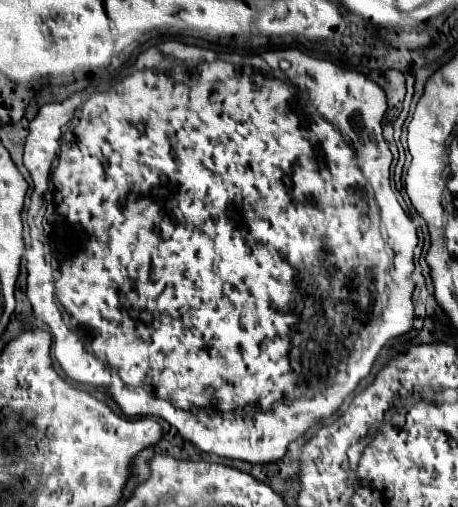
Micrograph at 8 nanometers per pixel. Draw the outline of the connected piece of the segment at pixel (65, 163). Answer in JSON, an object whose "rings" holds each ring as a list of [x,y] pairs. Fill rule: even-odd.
{"rings":[[[164,42],[164,44],[170,44],[170,46],[160,46],[160,48],[174,48],[170,52],[174,64],[154,64],[154,50],[158,52],[160,58],[164,58],[162,50],[154,46],[148,52],[140,54],[134,66],[124,68],[118,82],[110,84],[106,90],[90,92],[78,110],[76,110],[76,94],[74,94],[60,104],[44,104],[38,110],[36,118],[28,124],[28,136],[24,146],[24,156],[26,156],[24,166],[30,172],[26,179],[30,180],[32,176],[34,192],[32,192],[32,204],[30,204],[27,190],[23,212],[29,206],[34,206],[28,214],[30,218],[40,216],[38,212],[46,209],[44,194],[50,184],[50,172],[56,156],[58,156],[58,166],[52,172],[54,196],[50,200],[50,206],[44,218],[44,231],[43,227],[42,230],[26,230],[26,228],[23,230],[26,251],[29,251],[26,264],[26,270],[28,270],[26,294],[34,306],[36,316],[50,328],[54,336],[54,356],[60,362],[66,376],[70,376],[76,382],[106,388],[126,416],[154,414],[164,418],[170,426],[174,426],[182,434],[182,438],[194,442],[200,450],[208,454],[216,454],[222,458],[238,458],[238,460],[258,462],[258,464],[274,462],[282,458],[286,454],[288,444],[300,439],[298,436],[302,436],[316,420],[317,424],[301,439],[312,438],[322,424],[336,420],[338,417],[332,414],[340,408],[344,398],[354,392],[358,382],[370,374],[372,364],[378,352],[382,350],[382,346],[386,346],[386,342],[390,342],[392,338],[398,338],[410,332],[414,324],[412,272],[414,272],[414,248],[418,244],[418,234],[412,220],[408,218],[408,214],[404,214],[402,206],[398,204],[394,178],[390,178],[392,152],[386,140],[382,138],[382,126],[380,126],[382,116],[386,112],[386,96],[384,96],[384,90],[372,80],[368,80],[364,74],[342,68],[328,60],[310,58],[298,48],[279,49],[272,52],[274,56],[274,78],[272,78],[272,76],[264,76],[260,70],[254,70],[250,66],[238,66],[224,60],[206,62],[202,60],[200,48],[198,52],[194,50],[188,56],[184,44],[182,46],[178,46],[178,42]],[[278,60],[290,62],[290,68],[284,72],[284,76],[281,72],[276,76],[276,71],[279,70]],[[386,272],[390,274],[390,282],[388,282],[388,300],[384,304]],[[68,328],[78,333],[80,338],[84,338],[94,352],[90,352],[86,344]]]}

